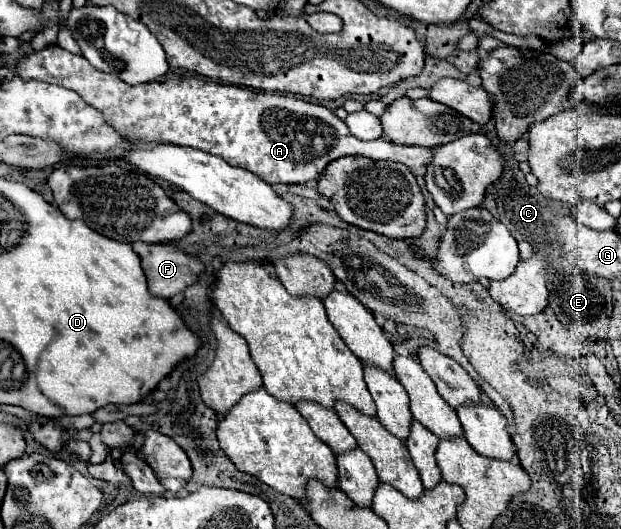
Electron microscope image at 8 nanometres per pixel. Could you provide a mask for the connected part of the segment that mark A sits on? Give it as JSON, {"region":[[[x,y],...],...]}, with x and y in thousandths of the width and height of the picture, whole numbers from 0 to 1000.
{"region":[[[79,85],[31,112],[27,142],[118,168],[137,187],[137,195],[159,206],[172,229],[179,229],[179,236],[214,267],[314,278],[353,293],[366,308],[398,319],[436,350],[485,350],[510,342],[533,304],[559,293],[636,304],[655,316],[678,316],[694,304],[694,282],[688,278],[646,278],[623,267],[623,259],[578,267],[572,255],[565,255],[556,229],[549,229],[539,210],[517,195],[314,146],[279,146],[208,161],[188,146],[147,130],[137,108],[118,104],[92,85]]]}

